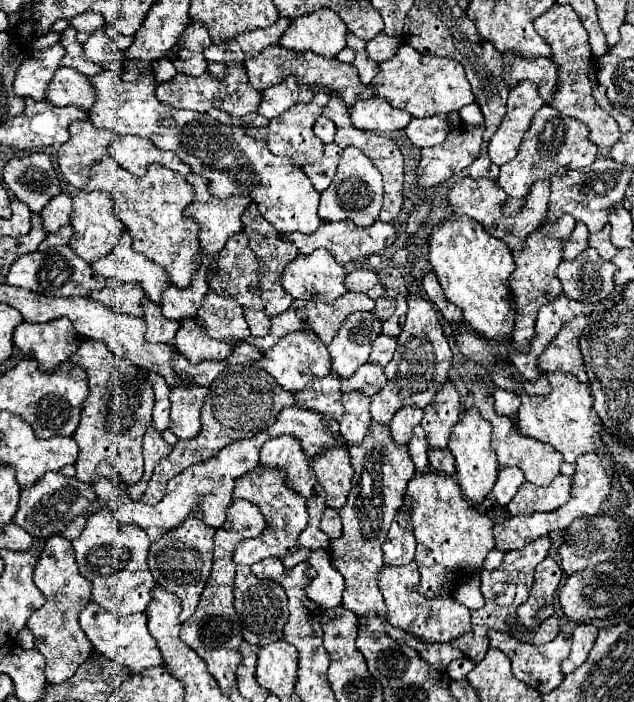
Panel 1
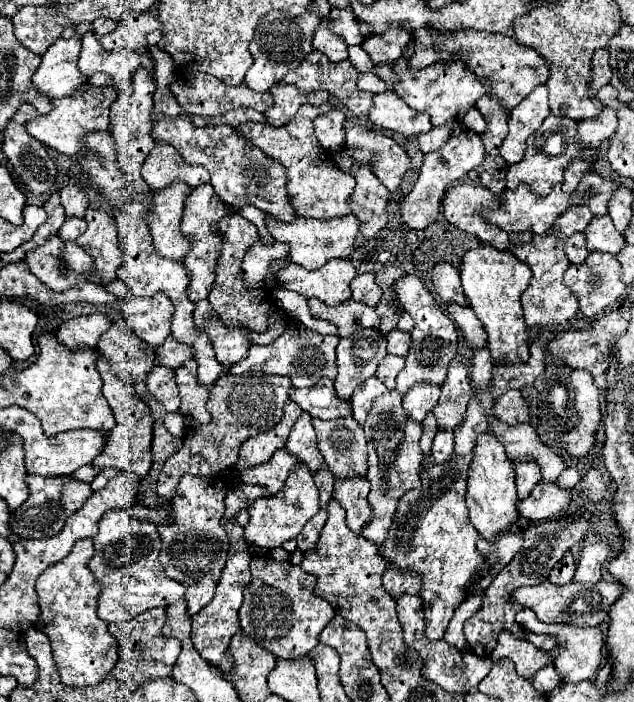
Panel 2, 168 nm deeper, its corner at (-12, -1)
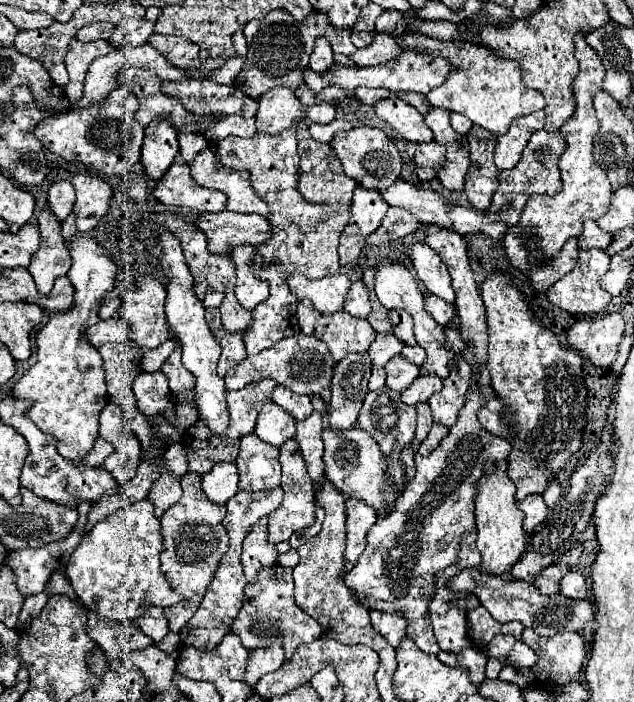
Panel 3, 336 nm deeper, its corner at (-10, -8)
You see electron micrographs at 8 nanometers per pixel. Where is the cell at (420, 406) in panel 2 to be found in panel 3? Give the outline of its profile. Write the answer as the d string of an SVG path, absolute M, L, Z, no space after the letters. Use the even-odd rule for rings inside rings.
M422 374L410 384L406 392L402 392L402 402L408 406L414 406L416 402L426 402L440 388L442 388L442 380L436 374Z

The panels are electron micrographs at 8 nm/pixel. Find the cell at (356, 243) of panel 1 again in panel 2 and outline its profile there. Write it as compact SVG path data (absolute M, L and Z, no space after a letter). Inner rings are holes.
M346 215L344 219L296 219L290 223L278 221L268 217L268 231L270 235L280 241L286 243L290 247L290 261L296 265L302 265L306 269L318 269L322 267L328 259L350 259L354 255L356 247L356 235L360 231L360 221L356 219L356 215Z

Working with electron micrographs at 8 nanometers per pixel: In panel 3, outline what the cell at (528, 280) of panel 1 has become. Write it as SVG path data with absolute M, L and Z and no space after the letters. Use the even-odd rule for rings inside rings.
M579 32L574 43L576 48L576 58L580 64L580 72L572 82L572 94L576 100L576 110L574 116L570 120L564 122L560 134L566 140L566 150L560 158L560 172L562 172L562 190L550 198L544 196L532 196L520 216L518 226L508 228L502 244L504 244L504 252L508 256L508 260L512 262L512 266L522 272L528 274L528 258L526 258L526 242L520 238L520 230L526 228L526 224L530 224L532 234L538 234L540 238L540 252L544 254L546 260L554 258L562 244L570 238L570 236L580 236L583 230L584 220L598 220L610 204L610 182L606 178L606 172L594 162L592 158L592 140L598 134L598 118L592 106L592 98L594 94L602 88L602 80L606 76L606 70L602 66L602 60L598 58L598 54L586 44L584 35Z

